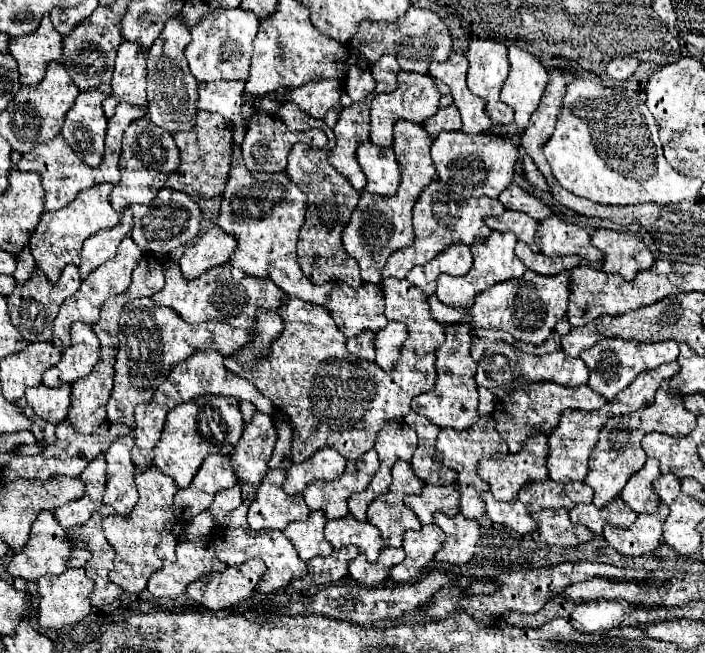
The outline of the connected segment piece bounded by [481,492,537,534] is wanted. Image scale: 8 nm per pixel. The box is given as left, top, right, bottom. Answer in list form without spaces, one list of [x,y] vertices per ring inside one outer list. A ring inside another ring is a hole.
[[[483,492],[481,498],[487,504],[487,516],[497,522],[503,524],[511,530],[515,530],[517,534],[529,534],[533,530],[537,530],[537,522],[527,514],[525,506],[519,500],[513,502],[497,502],[491,492]]]

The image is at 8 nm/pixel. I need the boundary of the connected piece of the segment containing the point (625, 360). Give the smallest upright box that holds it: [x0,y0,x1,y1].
[581,338,679,400]

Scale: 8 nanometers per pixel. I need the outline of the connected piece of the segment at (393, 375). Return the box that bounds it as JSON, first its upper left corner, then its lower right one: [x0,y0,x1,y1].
[225,278,445,462]

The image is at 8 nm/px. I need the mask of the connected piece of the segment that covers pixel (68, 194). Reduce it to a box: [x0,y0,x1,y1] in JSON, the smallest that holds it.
[15,104,145,210]

